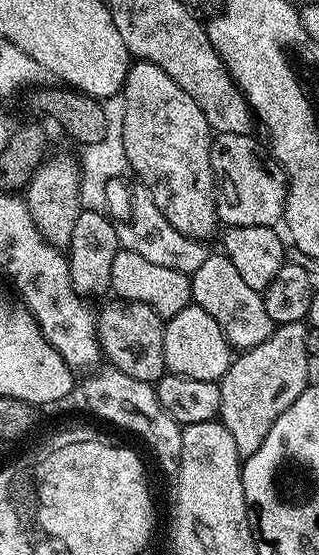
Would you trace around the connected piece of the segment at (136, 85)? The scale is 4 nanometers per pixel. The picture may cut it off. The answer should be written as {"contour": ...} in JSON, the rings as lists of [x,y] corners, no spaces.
{"contour":[[[139,59],[131,62],[128,73],[126,74],[126,84],[122,86],[120,92],[120,99],[123,99],[122,131],[120,130],[122,153],[125,162],[130,162],[131,169],[138,174],[138,176],[136,176],[137,182],[144,184],[146,187],[146,194],[152,197],[152,201],[156,201],[156,209],[160,209],[160,213],[164,215],[168,221],[168,225],[172,225],[172,229],[176,229],[176,233],[184,233],[184,237],[192,237],[193,239],[200,239],[203,241],[209,240],[209,235],[212,234],[214,230],[216,230],[215,232],[219,230],[220,220],[218,218],[218,201],[214,185],[214,174],[212,173],[212,165],[210,164],[212,132],[208,125],[208,121],[204,117],[204,113],[200,113],[200,109],[196,109],[192,97],[188,97],[188,93],[184,93],[184,89],[180,89],[180,85],[176,85],[176,81],[172,81],[158,65],[149,63],[146,59]]]}

